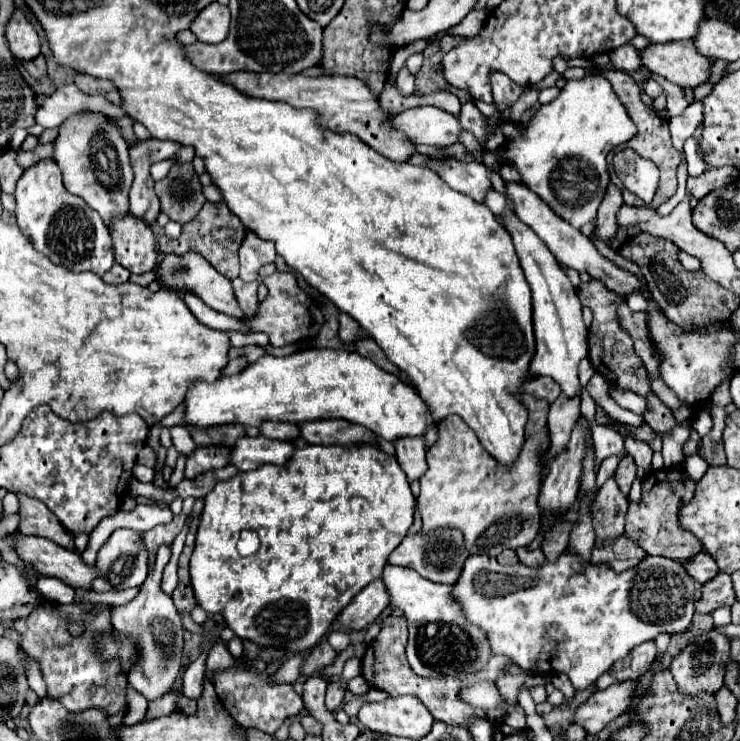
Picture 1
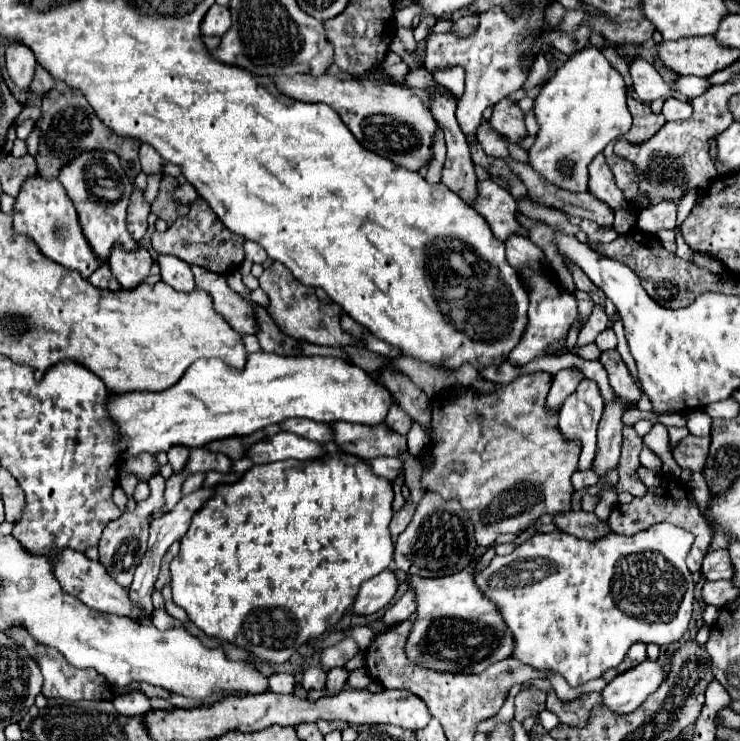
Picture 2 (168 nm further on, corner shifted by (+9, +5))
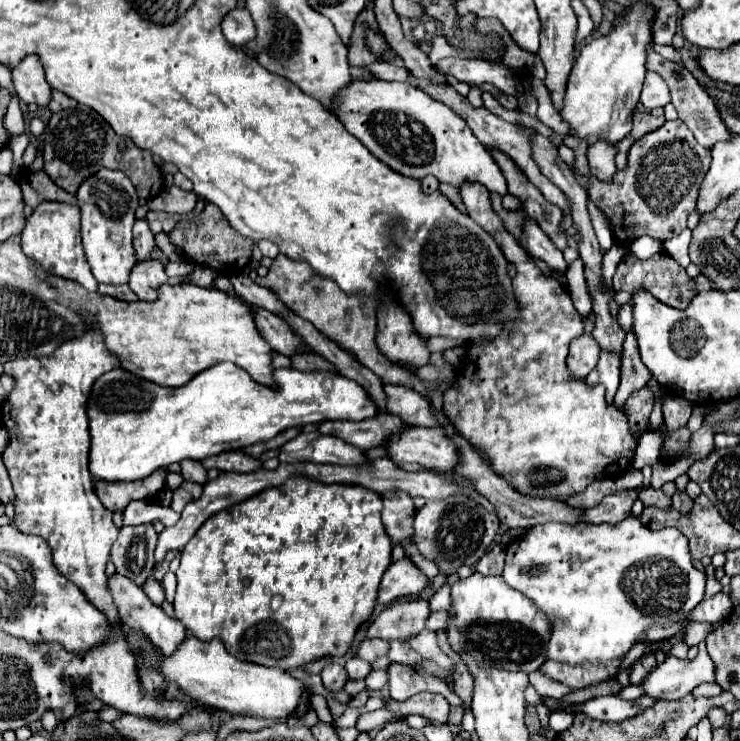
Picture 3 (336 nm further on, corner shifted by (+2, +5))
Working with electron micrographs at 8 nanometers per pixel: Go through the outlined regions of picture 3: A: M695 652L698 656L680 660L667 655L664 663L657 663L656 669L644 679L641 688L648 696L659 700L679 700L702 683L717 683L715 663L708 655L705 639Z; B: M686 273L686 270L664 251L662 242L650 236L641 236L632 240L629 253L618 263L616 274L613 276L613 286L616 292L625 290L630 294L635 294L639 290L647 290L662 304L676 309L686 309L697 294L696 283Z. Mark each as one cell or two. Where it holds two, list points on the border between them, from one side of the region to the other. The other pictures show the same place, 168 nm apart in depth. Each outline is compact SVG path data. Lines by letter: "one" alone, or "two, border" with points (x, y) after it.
A: one
B: two, border (663, 250), (654, 253), (646, 259), (639, 259), (629, 253)

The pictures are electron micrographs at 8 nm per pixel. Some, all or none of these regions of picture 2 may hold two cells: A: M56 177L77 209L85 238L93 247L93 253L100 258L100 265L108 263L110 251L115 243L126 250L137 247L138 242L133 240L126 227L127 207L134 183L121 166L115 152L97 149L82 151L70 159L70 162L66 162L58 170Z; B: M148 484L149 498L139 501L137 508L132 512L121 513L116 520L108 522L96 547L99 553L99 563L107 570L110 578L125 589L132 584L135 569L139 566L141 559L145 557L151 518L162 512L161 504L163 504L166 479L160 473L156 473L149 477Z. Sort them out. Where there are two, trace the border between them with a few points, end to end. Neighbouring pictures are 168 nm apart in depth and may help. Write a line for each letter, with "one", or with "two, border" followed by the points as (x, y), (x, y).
A: one
B: one

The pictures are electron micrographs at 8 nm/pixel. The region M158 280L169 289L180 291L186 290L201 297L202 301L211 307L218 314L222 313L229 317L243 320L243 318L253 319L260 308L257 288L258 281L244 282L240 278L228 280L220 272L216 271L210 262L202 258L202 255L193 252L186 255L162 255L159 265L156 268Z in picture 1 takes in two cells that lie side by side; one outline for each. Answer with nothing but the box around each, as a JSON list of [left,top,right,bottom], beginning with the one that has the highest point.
[[156,252,245,320],[231,278,260,319]]

